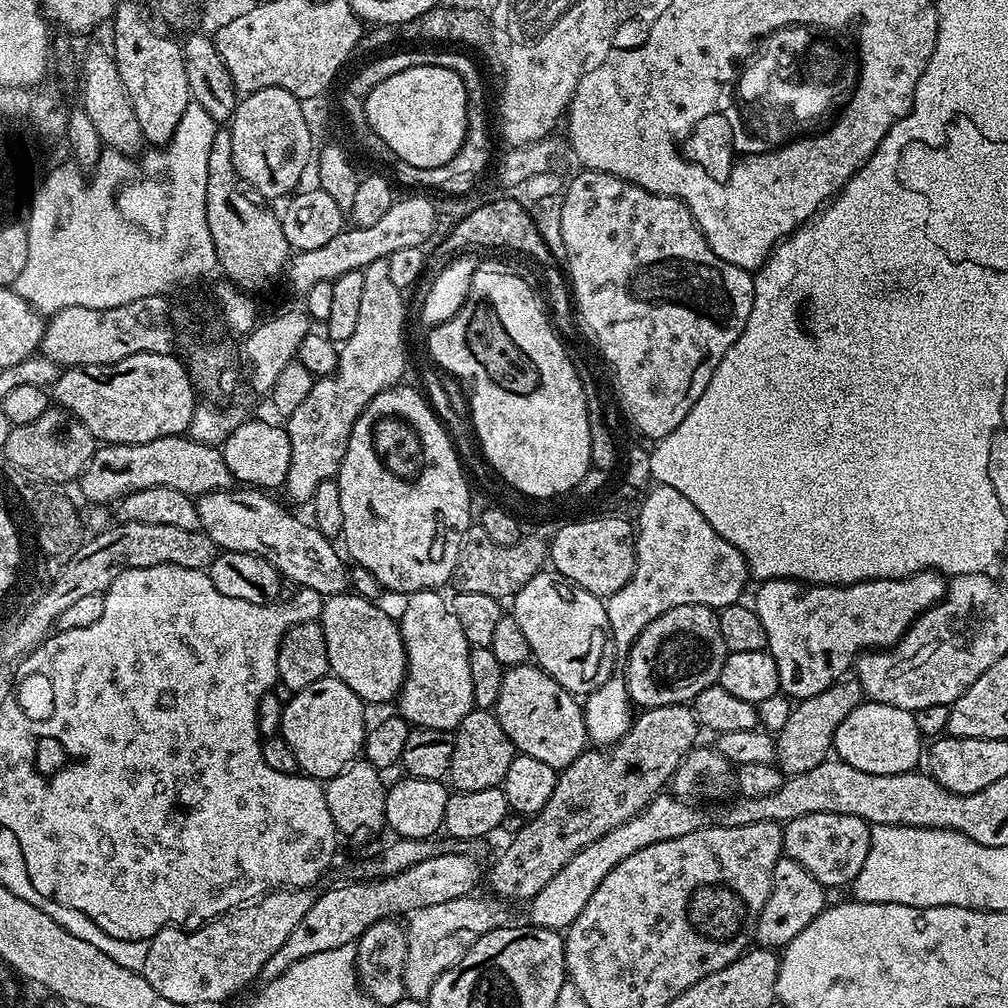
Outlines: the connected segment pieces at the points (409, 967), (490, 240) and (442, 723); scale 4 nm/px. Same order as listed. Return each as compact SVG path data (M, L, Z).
M473 894L454 898L450 902L438 902L438 906L426 906L418 908L411 913L406 920L406 966L404 967L404 994L409 1000L427 1001L430 990L434 990L434 982L450 966L454 966L468 951L493 928L503 928L509 923L508 908L509 905L499 898L492 898L492 901L479 900L479 895Z
M488 200L485 204L470 209L468 213L464 212L458 226L455 226L450 234L439 237L431 248L432 252L430 250L427 253L424 267L436 278L438 274L442 274L442 270L446 270L446 266L450 266L450 262L457 260L459 256L475 253L477 251L475 248L493 248L496 252L517 252L520 256L533 253L533 258L538 262L551 261L546 242L542 240L538 226L534 226L531 211L525 205L523 208L516 200Z
M436 590L414 592L407 597L404 613L398 616L402 642L408 659L408 673L404 675L404 684L398 697L399 715L409 725L418 728L442 728L454 730L474 710L474 686L470 686L470 658L468 657L469 642L466 634L462 634L462 626L454 614L451 603L440 597Z

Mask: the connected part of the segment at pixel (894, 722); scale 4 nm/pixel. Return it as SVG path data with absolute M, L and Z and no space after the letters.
M861 702L842 722L832 739L835 755L842 762L854 766L854 770L866 770L866 774L902 774L911 772L922 760L922 737L913 713L898 706L886 706L875 702Z

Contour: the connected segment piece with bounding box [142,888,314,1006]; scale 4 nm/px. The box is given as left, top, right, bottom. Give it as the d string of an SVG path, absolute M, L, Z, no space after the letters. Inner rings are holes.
M278 888L259 900L234 908L216 919L201 923L193 932L169 926L148 941L146 966L142 975L162 998L188 1004L220 1004L259 977L270 954L286 942L286 937L302 922L314 896L307 888Z

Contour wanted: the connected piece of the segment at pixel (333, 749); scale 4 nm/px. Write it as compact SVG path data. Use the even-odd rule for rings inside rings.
M329 674L311 686L298 690L294 698L290 698L290 702L284 706L282 726L278 735L284 739L286 746L290 746L290 750L294 750L296 767L303 775L311 776L313 780L327 782L361 755L366 731L364 711L366 705L358 698L358 694L354 694L354 690L346 686L346 682Z

